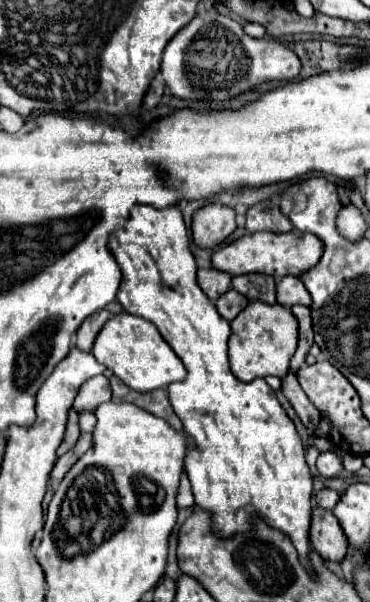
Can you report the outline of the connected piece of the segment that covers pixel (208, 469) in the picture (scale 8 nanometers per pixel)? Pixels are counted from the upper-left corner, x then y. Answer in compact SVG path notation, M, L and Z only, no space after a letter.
M142 205L142 210L131 208L126 229L118 229L110 237L110 251L114 253L120 269L122 283L118 289L118 301L124 311L146 317L160 329L160 335L168 341L174 353L182 359L188 375L180 383L168 387L168 399L174 413L180 417L184 431L194 439L194 449L184 459L186 475L192 483L196 505L212 513L212 533L218 537L234 537L254 529L252 519L262 519L266 525L286 533L296 543L298 559L310 573L310 521L312 521L312 475L304 457L304 445L296 433L294 423L278 403L274 391L264 379L242 383L226 363L226 343L230 337L230 323L216 311L210 299L202 293L196 281L196 261L190 253L186 225L182 221L180 207L156 209Z

